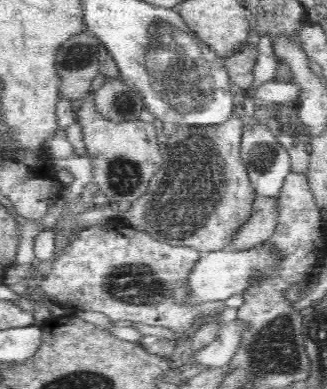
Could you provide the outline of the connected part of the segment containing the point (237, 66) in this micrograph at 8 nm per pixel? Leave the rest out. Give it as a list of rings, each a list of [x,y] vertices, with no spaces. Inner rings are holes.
[[[247,44],[237,55],[224,59],[224,69],[232,84],[247,90],[254,82],[257,47]]]

